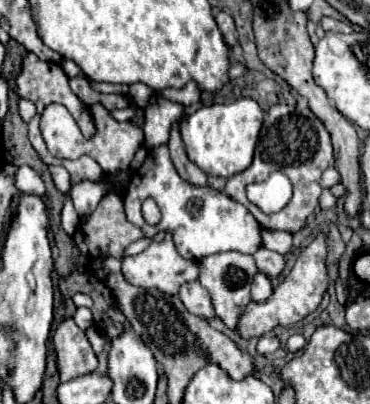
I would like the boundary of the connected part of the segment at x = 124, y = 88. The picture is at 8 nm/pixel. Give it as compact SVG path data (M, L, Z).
M92 81L92 87L102 93L128 93L128 85L112 85L112 83L96 83Z

